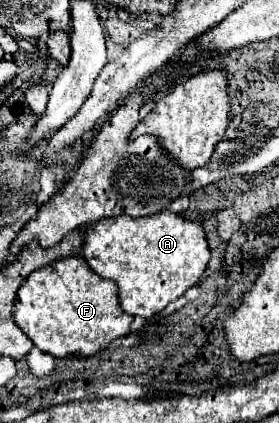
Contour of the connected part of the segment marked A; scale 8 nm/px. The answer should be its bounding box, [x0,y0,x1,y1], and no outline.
[82,212,210,318]

